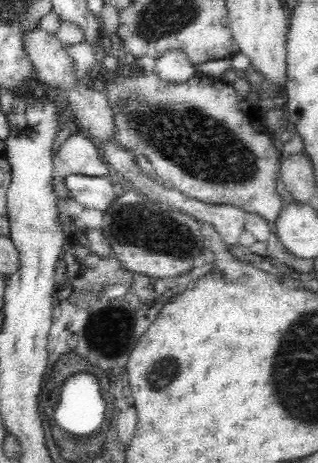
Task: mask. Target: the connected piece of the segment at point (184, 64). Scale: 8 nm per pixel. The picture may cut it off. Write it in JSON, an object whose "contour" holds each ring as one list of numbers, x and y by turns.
{"contour":[[170,50,156,59,153,71,160,81,165,81,172,85,182,85,192,75,195,75,197,69,193,63,190,63,185,53]]}

